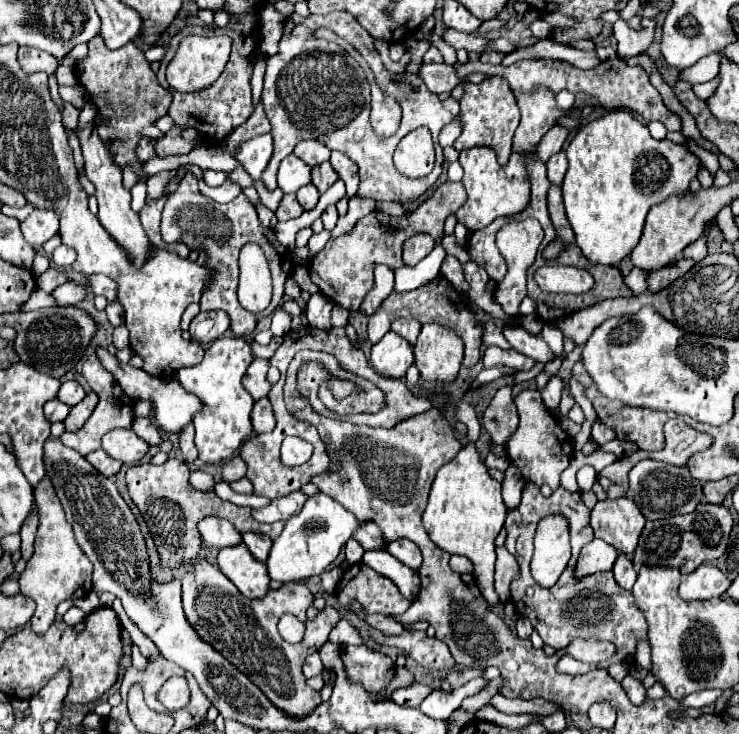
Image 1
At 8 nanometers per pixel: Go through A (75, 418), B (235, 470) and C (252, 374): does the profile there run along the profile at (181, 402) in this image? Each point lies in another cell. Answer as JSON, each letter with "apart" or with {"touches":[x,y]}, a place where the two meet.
{"A":"apart","B":"apart","C":"apart"}

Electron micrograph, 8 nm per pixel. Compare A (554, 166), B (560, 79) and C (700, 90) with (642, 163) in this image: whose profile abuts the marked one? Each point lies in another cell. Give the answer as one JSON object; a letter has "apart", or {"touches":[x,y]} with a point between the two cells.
{"A":{"touches":[566,169]},"B":{"touches":[620,108]},"C":"apart"}

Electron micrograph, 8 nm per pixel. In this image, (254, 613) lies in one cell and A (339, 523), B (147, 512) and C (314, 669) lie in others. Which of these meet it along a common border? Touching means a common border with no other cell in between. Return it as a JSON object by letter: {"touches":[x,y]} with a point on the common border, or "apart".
{"A":{"touches":[294,581]},"B":{"touches":[191,566]},"C":{"touches":[304,661]}}

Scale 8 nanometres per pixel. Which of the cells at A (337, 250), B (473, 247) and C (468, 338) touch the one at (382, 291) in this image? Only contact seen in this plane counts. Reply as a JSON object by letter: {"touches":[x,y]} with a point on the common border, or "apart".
{"A":{"touches":[371,288]},"B":"apart","C":{"touches":[380,303]}}

